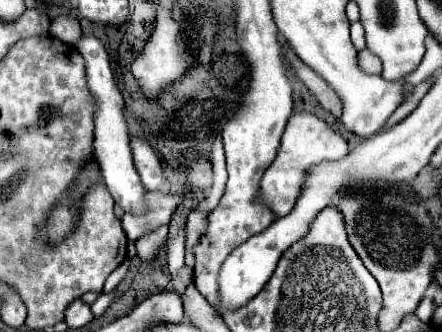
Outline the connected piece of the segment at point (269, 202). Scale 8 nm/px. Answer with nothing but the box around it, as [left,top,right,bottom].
[260,112,348,218]

